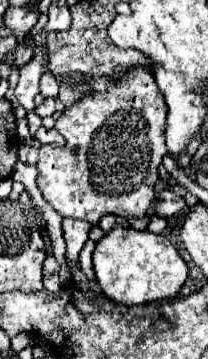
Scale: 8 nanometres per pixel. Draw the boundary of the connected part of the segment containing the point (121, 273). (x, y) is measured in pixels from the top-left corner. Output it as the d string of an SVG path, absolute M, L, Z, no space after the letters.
M115 226L97 242L93 252L93 270L103 294L123 306L175 298L187 280L187 264L167 238L149 230L123 226Z

